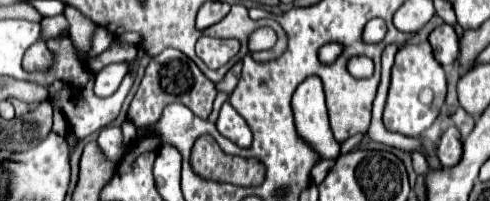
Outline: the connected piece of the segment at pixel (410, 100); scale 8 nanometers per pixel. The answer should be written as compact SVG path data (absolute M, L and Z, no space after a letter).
M429 43L403 45L395 55L395 65L391 73L391 87L383 113L385 127L393 133L419 137L439 117L439 111L445 101L445 93L447 93L447 77L443 67L433 59L433 51Z

